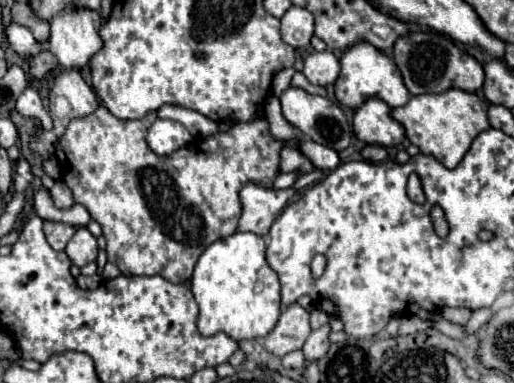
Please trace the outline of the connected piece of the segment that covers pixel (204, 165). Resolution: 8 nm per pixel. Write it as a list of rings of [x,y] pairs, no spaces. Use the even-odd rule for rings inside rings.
[[[98,104],[92,114],[86,118],[74,118],[74,122],[66,126],[66,132],[56,146],[56,160],[60,176],[74,192],[76,202],[84,204],[90,216],[102,226],[108,262],[116,264],[124,276],[160,274],[168,282],[186,284],[192,278],[194,264],[206,246],[236,232],[242,214],[238,190],[242,190],[246,182],[272,188],[276,176],[280,174],[282,148],[298,150],[300,140],[274,138],[270,134],[266,114],[260,112],[250,122],[236,122],[228,132],[216,132],[208,138],[194,140],[174,154],[158,156],[146,142],[146,134],[154,118],[158,118],[156,112],[150,112],[140,120],[120,120],[112,116],[104,104]]]

